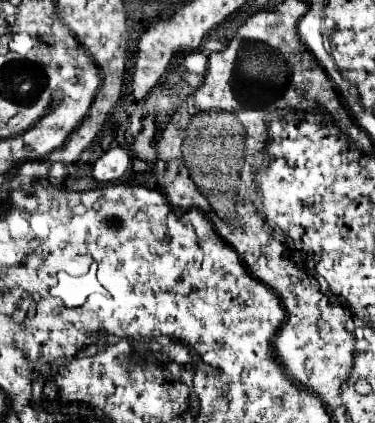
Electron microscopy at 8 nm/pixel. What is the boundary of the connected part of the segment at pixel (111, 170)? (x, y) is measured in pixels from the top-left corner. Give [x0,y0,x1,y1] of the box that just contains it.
[93,147,131,183]

